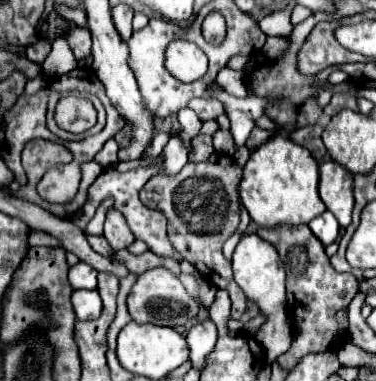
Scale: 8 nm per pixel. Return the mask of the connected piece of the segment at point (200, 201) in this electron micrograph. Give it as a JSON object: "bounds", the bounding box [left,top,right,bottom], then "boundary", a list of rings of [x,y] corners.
{"bounds":[141,153,249,319],"boundary":[[[213,153],[211,161],[205,163],[187,163],[177,175],[171,177],[151,177],[143,191],[141,199],[147,207],[161,211],[167,217],[167,233],[173,247],[187,259],[197,271],[215,287],[231,293],[231,319],[239,319],[247,307],[249,299],[233,283],[231,263],[223,257],[223,243],[235,233],[239,223],[239,193],[237,185],[241,179],[241,169],[227,155]]]}

